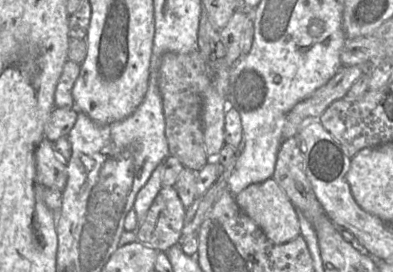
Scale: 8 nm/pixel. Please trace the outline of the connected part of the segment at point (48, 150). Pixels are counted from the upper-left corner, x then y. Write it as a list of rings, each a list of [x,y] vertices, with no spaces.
[[[45,137],[35,150],[36,182],[41,187],[60,192],[67,183],[66,162],[56,154],[53,143]]]

